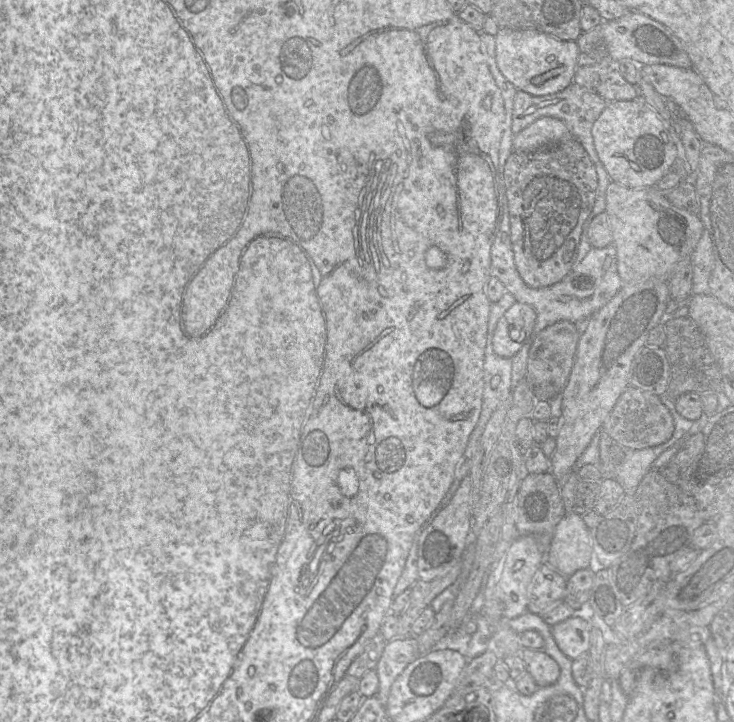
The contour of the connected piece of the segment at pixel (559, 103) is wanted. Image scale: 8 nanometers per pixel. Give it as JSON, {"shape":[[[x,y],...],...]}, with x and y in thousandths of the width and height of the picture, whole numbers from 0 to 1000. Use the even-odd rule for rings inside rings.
{"shape":[[[783,114],[763,127],[744,133],[728,133],[715,126],[704,125],[698,155],[698,183],[702,187],[738,162],[759,163],[772,175],[779,190],[790,197],[802,217],[807,217],[811,224],[816,224],[817,229],[822,229],[809,202],[807,176],[828,143],[830,141],[815,132],[809,123],[800,123]]]}

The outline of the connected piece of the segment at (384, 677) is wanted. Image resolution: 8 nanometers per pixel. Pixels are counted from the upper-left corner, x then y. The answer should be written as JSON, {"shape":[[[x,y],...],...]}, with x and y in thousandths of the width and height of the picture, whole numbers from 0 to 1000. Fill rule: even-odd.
{"shape":[[[535,885],[527,889],[511,925],[516,942],[516,954],[510,964],[523,978],[538,940],[571,909],[571,896],[567,885]]]}

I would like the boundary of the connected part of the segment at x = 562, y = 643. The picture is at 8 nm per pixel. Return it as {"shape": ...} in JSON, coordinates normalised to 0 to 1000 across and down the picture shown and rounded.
{"shape":[[[781,853],[751,867],[752,882],[763,902],[778,914],[800,907],[807,867],[801,859]]]}

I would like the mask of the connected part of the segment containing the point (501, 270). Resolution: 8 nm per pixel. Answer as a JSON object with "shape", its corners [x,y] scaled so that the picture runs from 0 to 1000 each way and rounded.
{"shape":[[[693,305],[678,307],[677,320],[668,343],[669,382],[677,385],[698,407],[706,420],[722,422],[730,432],[726,461],[764,443],[782,449],[798,445],[827,418],[830,418],[849,396],[841,377],[841,350],[835,338],[823,343],[807,343],[793,361],[762,391],[743,399],[723,399],[710,386],[700,361],[696,337]]]}

